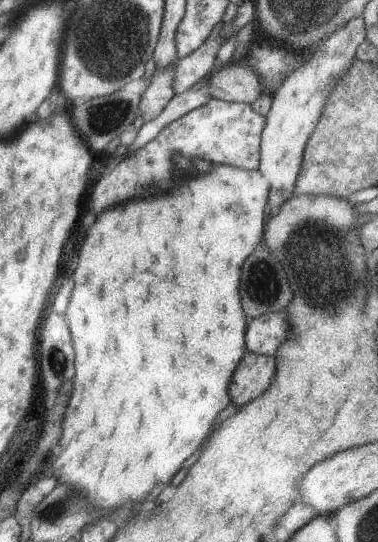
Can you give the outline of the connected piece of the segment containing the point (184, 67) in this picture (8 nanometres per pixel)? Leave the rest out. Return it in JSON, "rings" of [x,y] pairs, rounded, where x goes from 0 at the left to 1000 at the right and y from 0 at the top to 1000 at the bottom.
{"rings":[[[587,41],[571,42],[540,81],[468,114],[458,148],[463,173],[484,172],[524,149],[542,149],[550,144],[566,125],[571,100],[595,76]]]}

